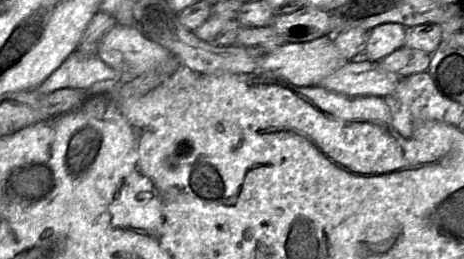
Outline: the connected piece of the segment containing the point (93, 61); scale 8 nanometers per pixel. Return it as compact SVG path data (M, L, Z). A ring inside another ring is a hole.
M74 51L42 84L33 89L41 94L72 88L89 90L97 82L114 79L119 72L97 55L84 57Z

